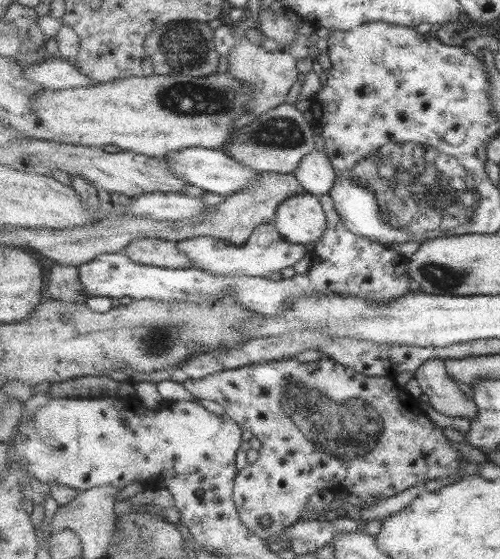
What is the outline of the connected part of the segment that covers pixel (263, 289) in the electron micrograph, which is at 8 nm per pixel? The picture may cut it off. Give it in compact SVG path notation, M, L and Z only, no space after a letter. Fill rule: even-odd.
M330 194L319 197L326 211L328 218L328 230L322 234L320 240L314 243L311 252L312 267L302 274L294 278L280 279L274 281L268 277L254 276L218 276L207 270L198 270L196 267L185 269L175 269L174 267L160 266L144 266L134 262L133 259L122 253L106 253L101 254L79 266L79 275L84 291L90 298L104 296L107 298L123 299L125 296L132 300L144 301L170 301L173 303L179 302L208 302L211 296L234 296L238 304L246 307L254 313L262 313L265 315L279 315L285 307L286 302L294 302L300 296L326 296L326 294L342 294L342 296L356 296L356 298L370 299L374 302L390 302L402 296L408 296L410 288L410 265L409 259L403 254L392 250L389 245L384 245L380 242L374 242L372 239L354 234L346 227L342 221L341 215L336 211L334 199Z

